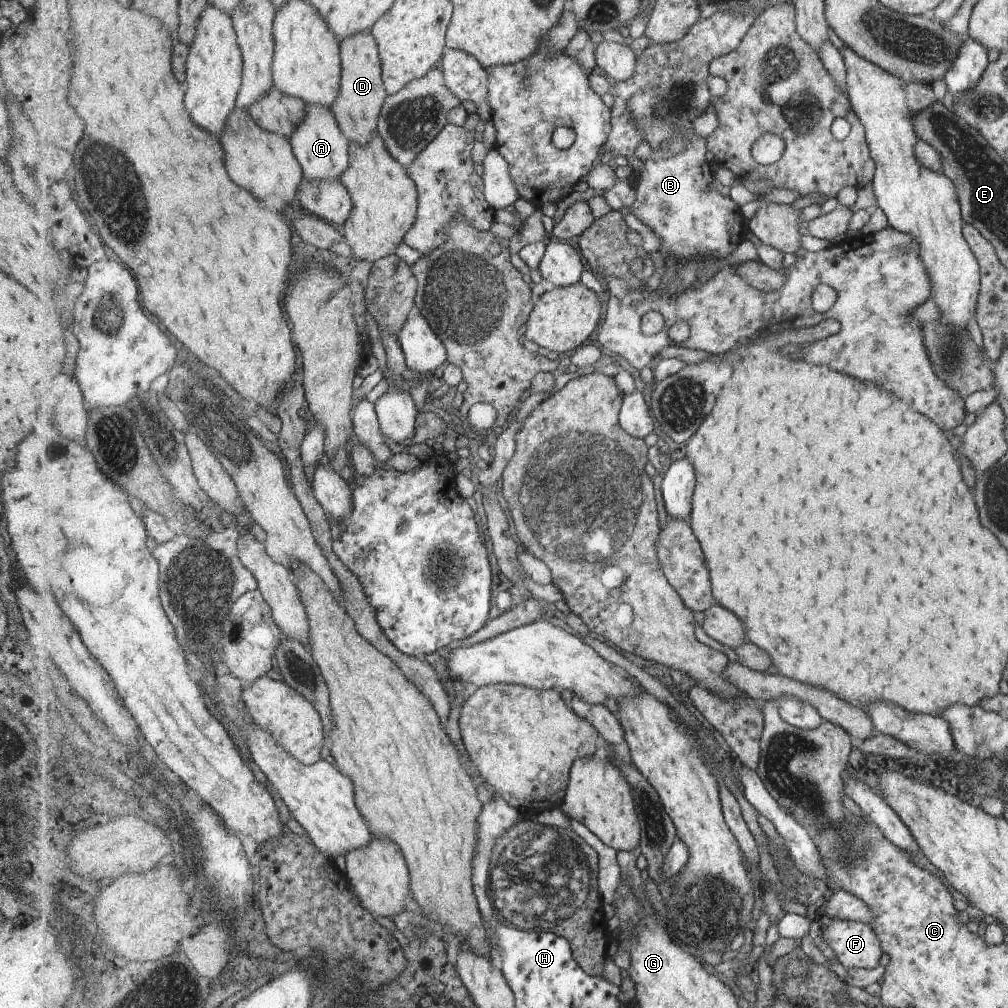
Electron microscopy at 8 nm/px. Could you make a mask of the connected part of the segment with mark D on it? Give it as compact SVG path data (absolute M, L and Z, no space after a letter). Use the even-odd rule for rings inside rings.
M371 29L361 30L353 36L340 41L342 53L342 87L338 100L331 107L339 128L346 133L350 142L369 144L378 130L379 116L389 95L383 82L382 58L379 52L378 41L375 40Z

